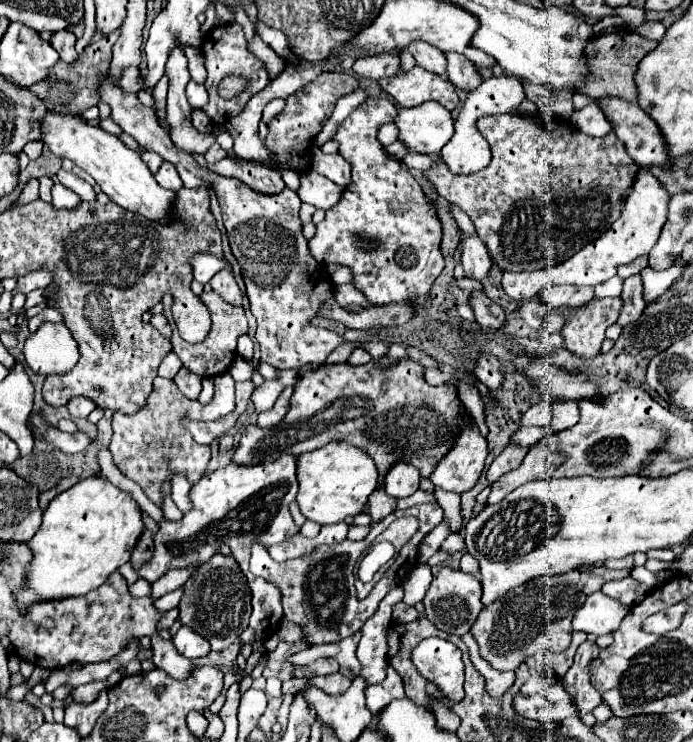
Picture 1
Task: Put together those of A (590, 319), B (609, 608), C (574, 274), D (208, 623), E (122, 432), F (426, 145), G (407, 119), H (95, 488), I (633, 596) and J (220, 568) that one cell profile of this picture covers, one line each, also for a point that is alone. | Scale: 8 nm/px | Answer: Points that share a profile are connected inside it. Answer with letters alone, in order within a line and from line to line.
A
B
C
D J
E
F G
H
I

